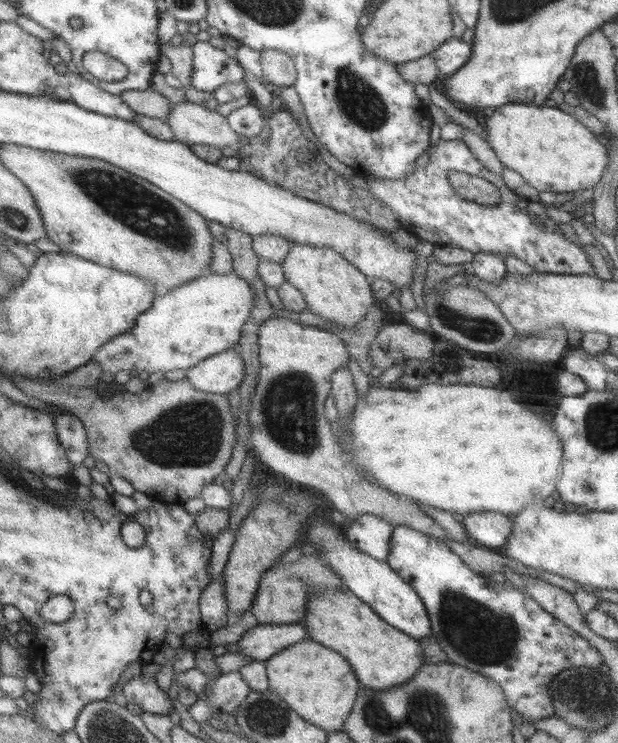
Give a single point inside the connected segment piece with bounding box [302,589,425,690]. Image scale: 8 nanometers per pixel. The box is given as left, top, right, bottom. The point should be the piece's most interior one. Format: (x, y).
(383, 656)

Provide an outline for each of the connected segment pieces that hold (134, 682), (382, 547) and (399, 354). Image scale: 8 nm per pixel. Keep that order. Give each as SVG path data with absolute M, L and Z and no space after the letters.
M142 673L132 677L124 685L123 693L130 704L138 704L143 711L156 714L171 714L174 709L172 696L160 688L158 680Z
M365 514L354 520L347 534L358 548L366 551L372 558L386 561L393 530L394 526L383 518Z
M385 324L371 341L371 364L385 371L405 359L428 358L436 340L433 334L409 324Z

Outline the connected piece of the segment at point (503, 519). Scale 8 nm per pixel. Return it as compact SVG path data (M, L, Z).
M473 512L463 515L465 530L478 546L502 546L510 536L513 521L499 512Z

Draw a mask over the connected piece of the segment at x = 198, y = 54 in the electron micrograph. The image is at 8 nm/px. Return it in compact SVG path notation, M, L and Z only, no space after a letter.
M209 41L195 45L195 73L193 86L198 90L215 93L221 86L245 81L246 70L238 59L226 50L216 48Z

